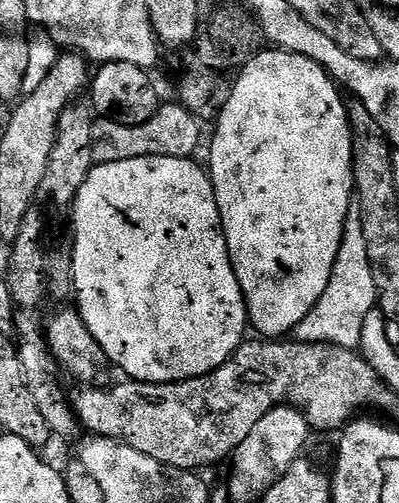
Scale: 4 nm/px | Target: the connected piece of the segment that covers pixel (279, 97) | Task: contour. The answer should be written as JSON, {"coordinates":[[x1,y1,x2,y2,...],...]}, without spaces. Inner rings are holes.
{"coordinates":[[263,48,258,51,254,56,255,59,248,64,243,70,243,75,240,76,236,82,233,82,231,86,231,95,229,100,225,104,225,108,219,113,217,119,217,125,219,127,215,130,215,143,211,146,211,166,209,165,209,173,212,182,215,183,215,195,219,200,219,208,223,212,223,228,227,235,228,243,233,244,233,261,240,273,240,275,247,276,251,274,251,286,246,287,245,297,247,300,247,307,249,309,249,322,252,327,255,326,260,330,262,337,267,340,279,340,284,336,290,335,298,326,301,324,301,320,305,320,305,316,309,316,309,312,313,312,313,308,321,300,321,296,325,296,327,289,331,287,331,278,335,274,335,265,341,261,341,251,343,248,343,236,347,233,349,229,349,223,347,223,347,213,351,210,351,197,354,199,357,194,357,187,355,185,355,152,357,149,356,143,353,141,351,143,351,122,347,119,347,106,343,103,343,98,339,95,341,92,340,87,337,82,322,64,315,62,312,59,306,58,305,55,299,55,293,53,293,51,284,50,280,48]]}

